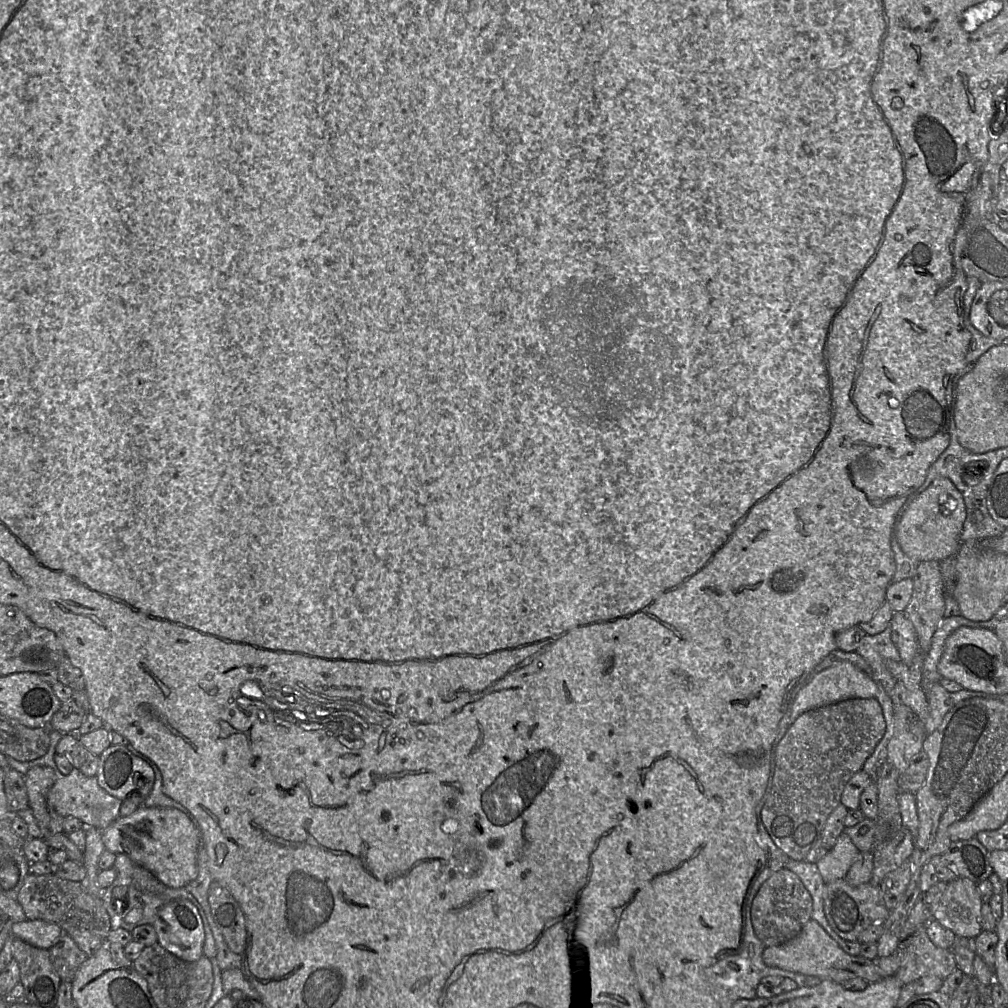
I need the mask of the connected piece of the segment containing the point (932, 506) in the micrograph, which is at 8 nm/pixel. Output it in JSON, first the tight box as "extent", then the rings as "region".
{"extent":[892,477,966,562],"region":[[[941,477],[935,479],[898,514],[892,535],[913,561],[941,562],[958,553],[965,518],[966,507],[961,493],[948,478]]]}

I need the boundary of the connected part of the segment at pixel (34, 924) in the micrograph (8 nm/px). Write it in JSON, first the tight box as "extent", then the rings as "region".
{"extent":[11,919,65,949],"region":[[[40,919],[16,922],[11,930],[14,937],[41,949],[51,948],[65,933],[59,925]]]}

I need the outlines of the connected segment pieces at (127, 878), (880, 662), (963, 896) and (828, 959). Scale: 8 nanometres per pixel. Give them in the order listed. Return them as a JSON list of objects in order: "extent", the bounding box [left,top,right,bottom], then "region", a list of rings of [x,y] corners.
[{"extent":[101,854,217,958],"region":[[[115,854],[116,859],[112,868],[116,870],[117,876],[114,882],[106,889],[101,890],[101,899],[105,909],[110,916],[112,929],[124,928],[131,932],[135,927],[142,924],[153,924],[158,910],[173,900],[188,900],[198,910],[203,922],[205,941],[203,944],[203,955],[207,958],[215,958],[217,954],[215,940],[209,926],[205,912],[195,897],[186,888],[165,888],[159,895],[150,895],[139,891],[132,882],[132,873],[135,864],[124,854]]]},{"extent":[855,626,901,696],"region":[[[888,626],[883,632],[876,635],[865,635],[855,652],[867,661],[873,672],[876,671],[885,691],[890,696],[897,680],[886,668],[886,661],[901,660],[898,649],[891,639],[890,627]]]},{"extent":[933,878,982,939],"region":[[[957,878],[948,882],[933,913],[933,920],[957,937],[975,939],[982,932],[982,904],[978,885],[968,878]]]},{"extent":[762,919,883,984],"region":[[[810,919],[803,926],[795,938],[781,945],[766,947],[762,958],[767,966],[815,976],[821,980],[831,980],[840,984],[852,978],[862,978],[868,983],[883,979],[872,960],[845,953],[819,923],[813,919]]]}]

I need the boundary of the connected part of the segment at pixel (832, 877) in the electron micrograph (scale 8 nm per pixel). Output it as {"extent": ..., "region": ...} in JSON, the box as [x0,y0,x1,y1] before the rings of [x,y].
{"extent":[816,832,859,883],"region":[[[842,832],[834,847],[816,863],[824,883],[844,879],[858,854],[859,850],[849,836]]]}

